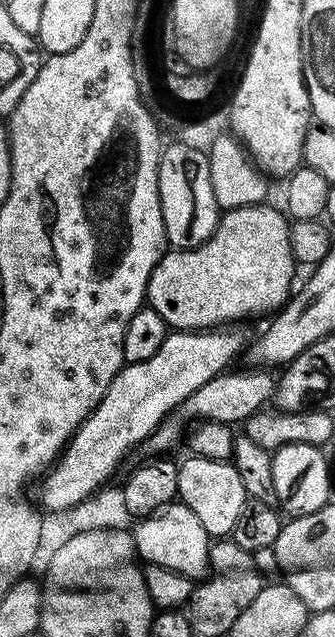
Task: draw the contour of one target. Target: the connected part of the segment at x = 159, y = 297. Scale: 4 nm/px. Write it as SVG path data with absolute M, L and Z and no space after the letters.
M262 204L260 206L248 206L247 208L235 208L234 210L224 211L219 221L217 221L215 232L206 242L199 244L199 248L195 248L194 250L170 249L163 255L159 260L159 264L151 272L151 276L149 277L149 293L147 295L147 302L148 305L153 307L155 312L159 312L159 316L163 316L163 320L170 328L174 331L225 328L230 324L241 324L237 322L243 321L244 318L253 318L256 314L266 313L265 315L268 315L270 312L276 312L289 301L291 291L294 289L293 270L295 271L295 263L291 256L291 236L289 235L291 222L280 209L277 211L275 207L269 205L270 204Z

